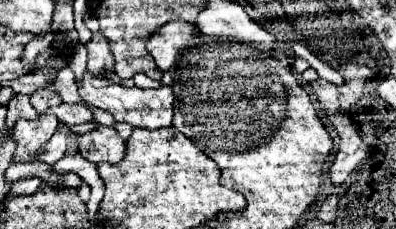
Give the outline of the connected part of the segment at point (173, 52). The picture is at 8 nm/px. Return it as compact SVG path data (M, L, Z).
M171 20L161 26L149 40L147 50L155 58L155 64L165 72L173 70L179 58L201 42L201 32L195 24L183 20Z

